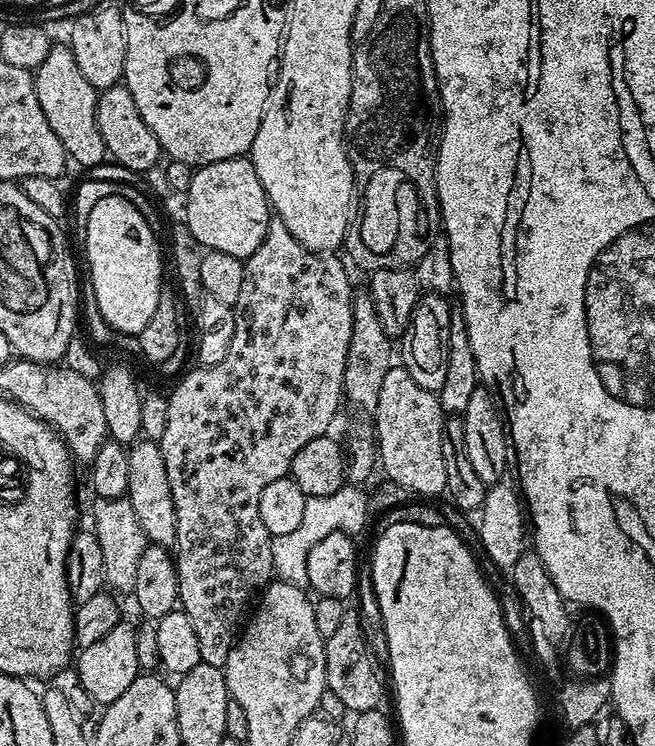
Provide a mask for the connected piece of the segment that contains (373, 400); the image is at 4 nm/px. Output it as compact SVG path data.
M357 295L352 301L354 310L354 330L350 334L350 350L346 354L346 370L344 371L344 400L352 403L360 412L375 413L378 406L378 394L382 390L382 381L394 366L392 360L393 337L386 334L382 322L378 318L378 310L374 310L371 295Z

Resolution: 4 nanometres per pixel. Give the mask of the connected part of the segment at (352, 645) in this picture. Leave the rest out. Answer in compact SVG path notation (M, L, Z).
M352 610L345 611L338 630L324 641L324 682L327 691L342 701L342 706L349 713L359 714L380 708L386 688L386 668L376 661L374 653L368 649L368 640L364 637L364 628Z

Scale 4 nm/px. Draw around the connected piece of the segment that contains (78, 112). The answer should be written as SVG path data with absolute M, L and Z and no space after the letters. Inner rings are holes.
M57 43L47 54L44 61L34 70L38 106L50 122L50 130L58 134L58 142L66 150L73 165L81 164L84 168L96 168L106 160L106 142L102 142L102 133L98 130L96 117L96 97L98 89L90 86L74 62L74 54L67 43Z

